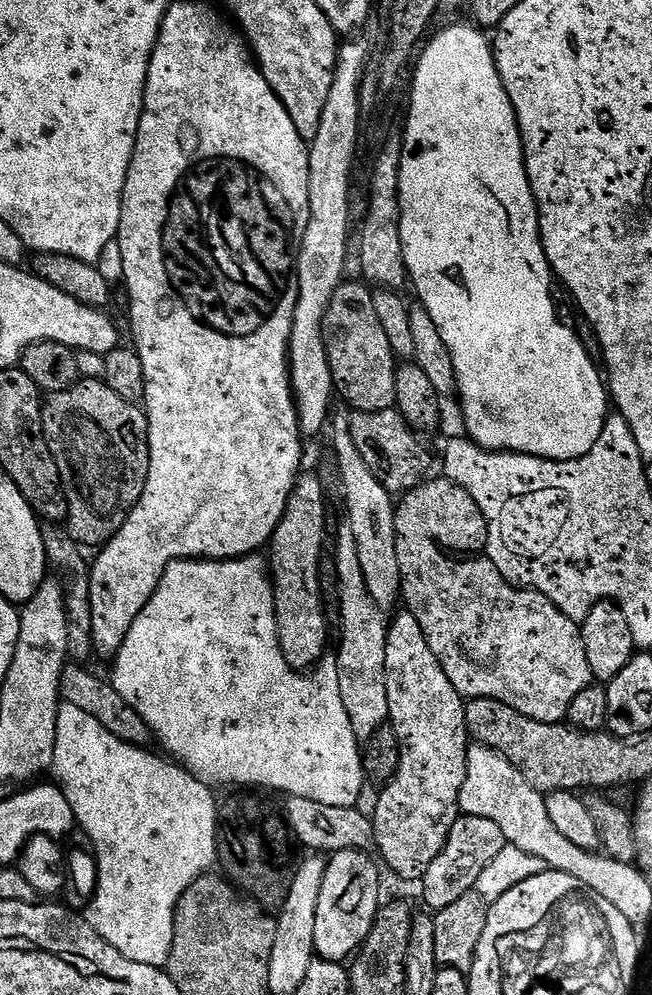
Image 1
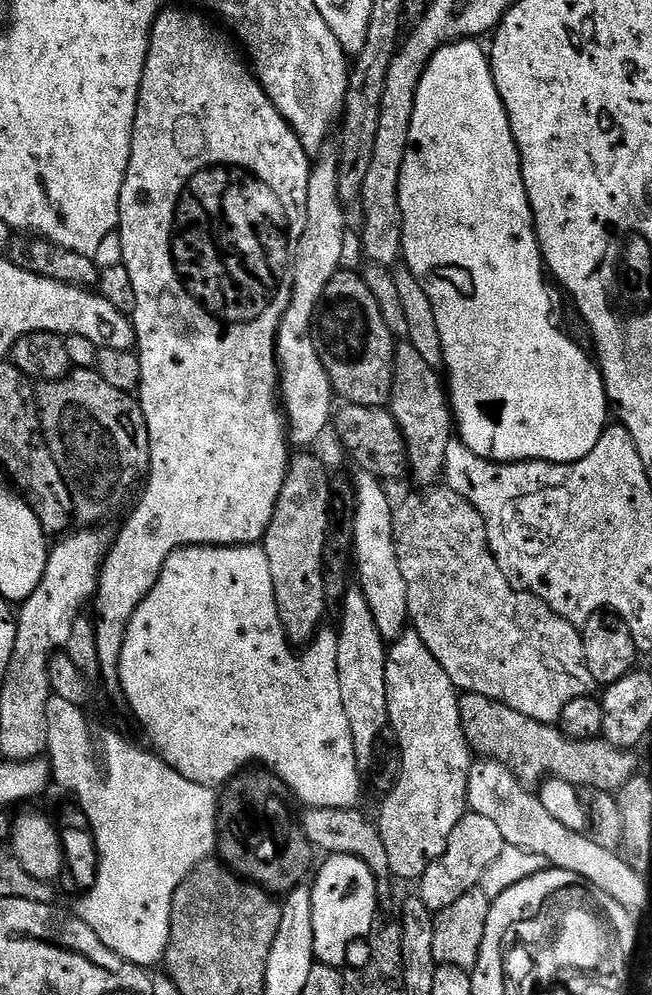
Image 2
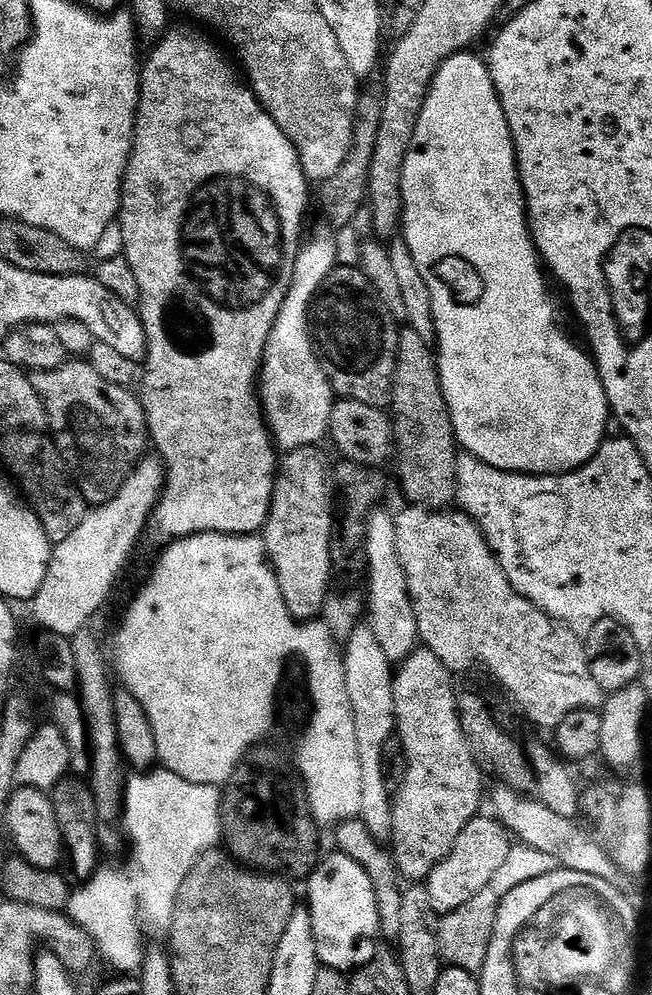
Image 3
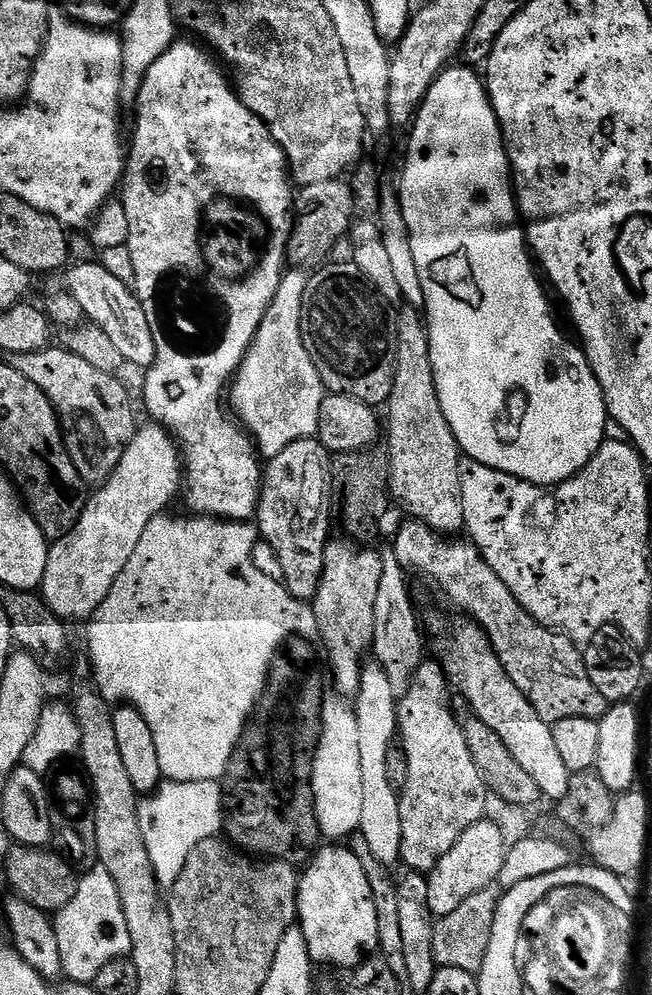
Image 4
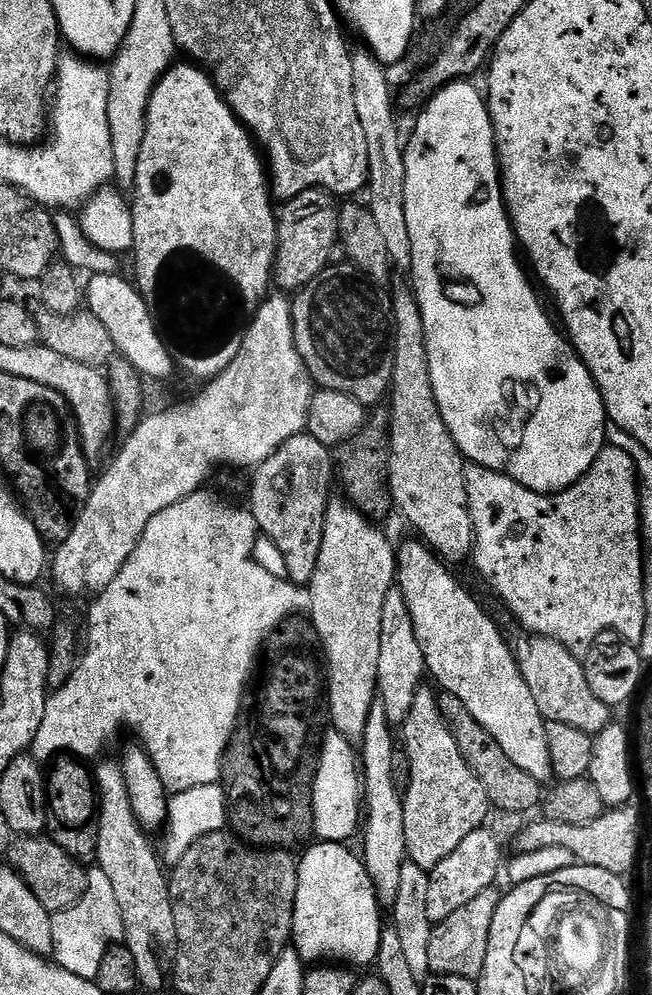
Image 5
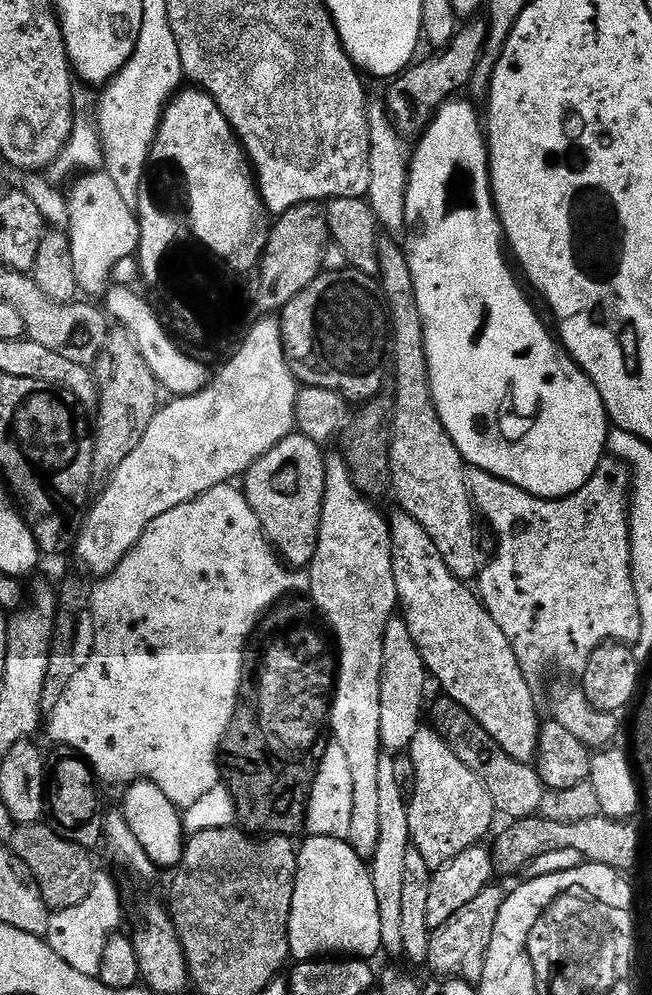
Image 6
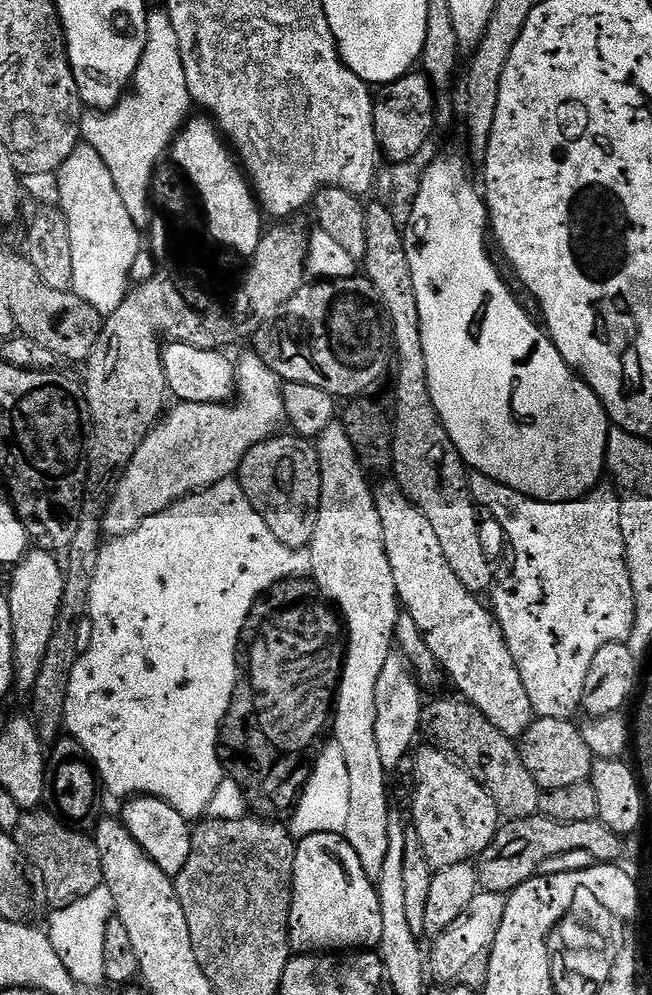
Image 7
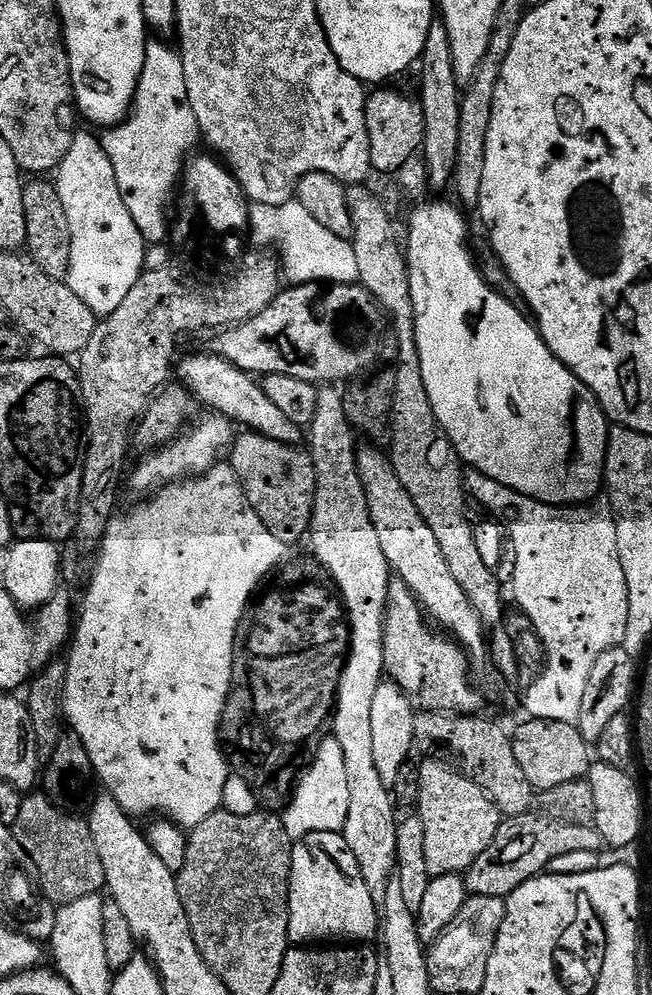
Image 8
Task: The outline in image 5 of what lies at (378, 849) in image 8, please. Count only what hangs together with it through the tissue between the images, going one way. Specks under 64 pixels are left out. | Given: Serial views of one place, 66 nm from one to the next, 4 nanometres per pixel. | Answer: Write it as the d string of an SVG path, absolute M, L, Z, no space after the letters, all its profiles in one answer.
M329 499L324 529L322 530L322 550L318 554L318 566L314 566L314 578L307 585L310 594L311 625L318 637L326 661L326 700L332 711L335 731L356 742L363 737L371 710L378 696L378 650L382 650L382 605L386 594L397 583L396 553L390 541L384 537L382 527L369 520L347 499Z

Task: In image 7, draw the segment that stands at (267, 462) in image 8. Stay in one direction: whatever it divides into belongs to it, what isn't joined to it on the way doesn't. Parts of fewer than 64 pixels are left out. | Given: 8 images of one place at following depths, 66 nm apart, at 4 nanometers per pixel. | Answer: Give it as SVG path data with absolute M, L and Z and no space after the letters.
M273 434L268 439L255 444L240 463L238 479L246 498L262 514L262 522L270 526L274 538L291 548L308 548L314 538L314 526L318 526L318 510L322 498L322 474L318 466L318 454L315 443L311 439L295 434L280 436Z

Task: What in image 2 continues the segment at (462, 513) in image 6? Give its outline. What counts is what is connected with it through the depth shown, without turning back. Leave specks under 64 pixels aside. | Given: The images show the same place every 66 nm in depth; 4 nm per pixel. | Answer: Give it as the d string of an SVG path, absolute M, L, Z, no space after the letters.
M407 342L396 345L390 411L408 447L407 471L410 476L412 472L413 482L420 484L421 489L433 487L443 477L446 446L454 439L454 413L441 373L427 365L418 350Z

